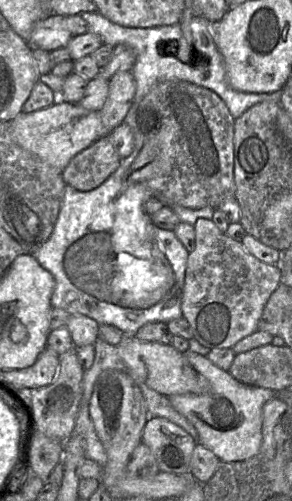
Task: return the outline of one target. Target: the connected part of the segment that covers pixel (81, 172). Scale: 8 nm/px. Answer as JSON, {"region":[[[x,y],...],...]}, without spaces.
{"region":[[[105,135],[71,159],[63,170],[63,179],[79,191],[93,190],[116,172],[121,160],[110,135]]]}

